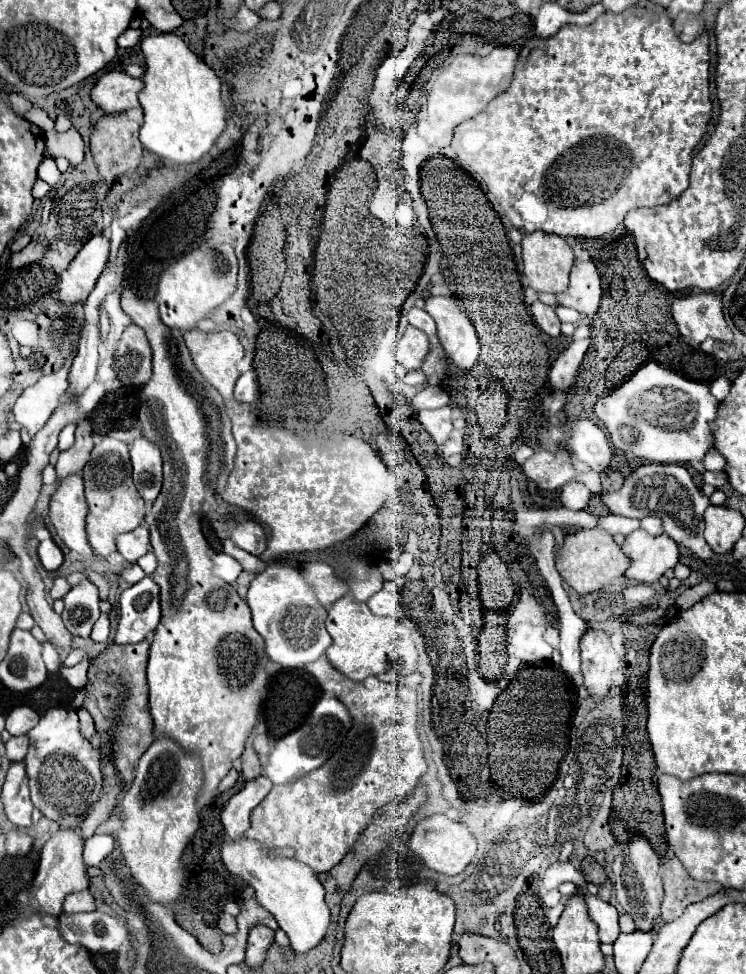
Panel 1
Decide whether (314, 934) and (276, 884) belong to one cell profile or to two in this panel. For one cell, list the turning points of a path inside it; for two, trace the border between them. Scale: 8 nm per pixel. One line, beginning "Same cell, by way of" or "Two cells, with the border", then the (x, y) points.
Same cell, by way of (304, 907)

